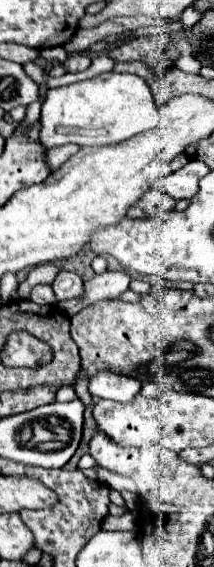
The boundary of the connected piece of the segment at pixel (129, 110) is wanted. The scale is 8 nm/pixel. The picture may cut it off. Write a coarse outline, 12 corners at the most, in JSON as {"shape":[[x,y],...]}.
{"shape":[[106,72],[48,90],[40,140],[106,146],[156,128],[146,80]]}

